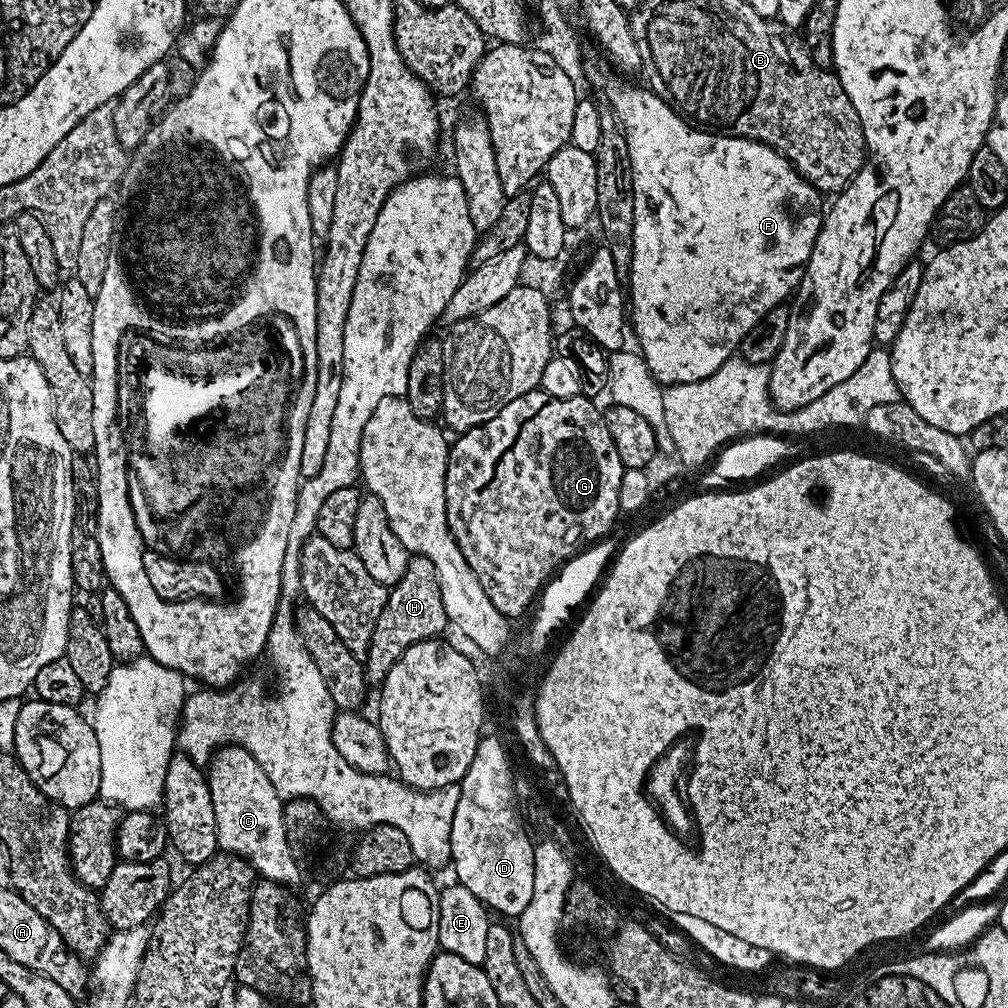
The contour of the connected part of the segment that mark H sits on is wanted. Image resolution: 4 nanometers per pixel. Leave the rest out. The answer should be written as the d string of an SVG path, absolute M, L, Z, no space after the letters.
M409 555L406 574L388 594L388 601L378 614L377 625L374 626L372 641L369 644L368 654L363 658L364 676L368 679L369 685L383 685L386 674L414 646L423 640L435 640L443 637L444 628L449 627L446 618L446 610L442 606L442 590L438 586L438 574L434 570L434 562L430 558Z

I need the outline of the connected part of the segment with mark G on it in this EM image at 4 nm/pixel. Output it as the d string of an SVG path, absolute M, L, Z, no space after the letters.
M543 390L527 392L522 398L514 398L494 418L490 418L485 424L479 424L468 432L459 433L451 441L448 450L448 465L446 466L446 514L448 515L448 529L452 531L452 537L458 542L470 570L482 582L482 590L486 590L486 598L494 602L494 607L507 618L520 616L524 611L531 609L537 603L538 597L550 577L565 562L577 555L585 546L607 537L608 532L615 522L616 516L621 515L618 502L618 486L622 486L622 474L624 463L618 458L618 450L614 450L614 438L610 438L610 430L604 421L604 413L598 407L597 401L586 396L574 398L554 398Z

